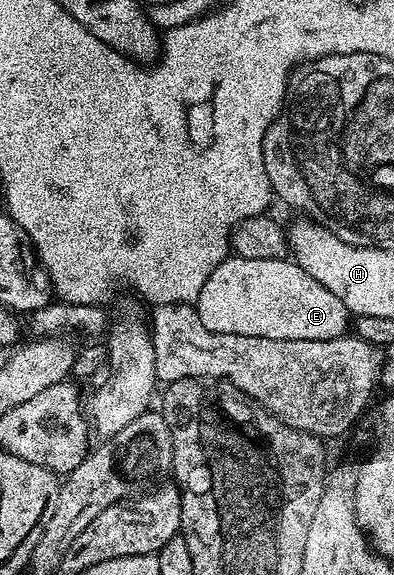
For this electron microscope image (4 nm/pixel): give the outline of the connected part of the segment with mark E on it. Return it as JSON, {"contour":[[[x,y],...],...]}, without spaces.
{"contour":[[[228,255],[206,279],[195,309],[202,324],[213,333],[245,334],[277,341],[329,341],[346,335],[351,326],[351,313],[345,304],[289,258],[251,259]]]}

